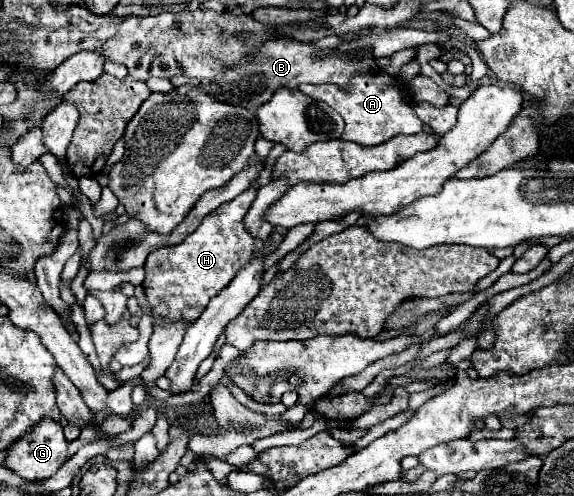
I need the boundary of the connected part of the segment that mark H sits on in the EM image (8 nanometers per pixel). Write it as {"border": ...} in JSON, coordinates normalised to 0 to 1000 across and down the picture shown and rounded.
{"border":[[[436,379],[422,387],[415,399],[376,419],[376,427],[366,427],[345,456],[345,464],[324,476],[321,488],[307,496],[272,500],[261,512],[251,536],[254,560],[247,577],[268,637],[338,649],[362,617],[362,609],[408,565],[411,548],[418,548],[418,540],[425,540],[432,524],[439,524],[470,492],[470,480],[446,484],[432,464],[425,464],[425,435],[443,399],[446,383]]]}

